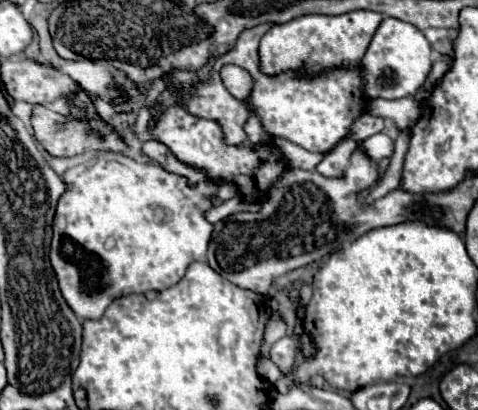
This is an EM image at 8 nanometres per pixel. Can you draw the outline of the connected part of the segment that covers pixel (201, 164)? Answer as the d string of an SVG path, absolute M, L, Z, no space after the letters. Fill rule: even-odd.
M180 105L166 107L152 127L146 127L144 133L134 133L140 141L160 141L164 143L178 161L206 171L206 177L214 183L234 183L240 189L240 195L246 199L262 199L268 189L278 181L278 177L288 169L286 159L272 145L228 145L224 141L224 131L218 121L200 119L182 109Z

